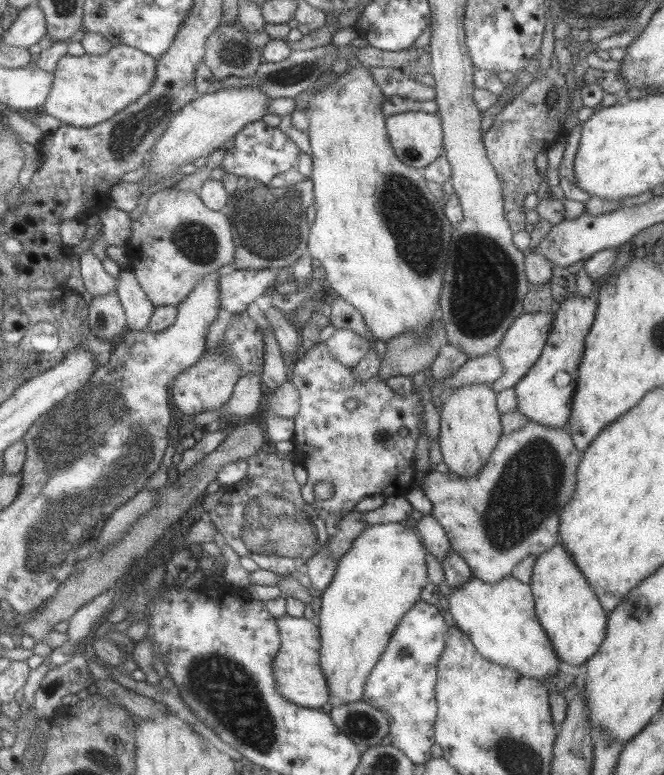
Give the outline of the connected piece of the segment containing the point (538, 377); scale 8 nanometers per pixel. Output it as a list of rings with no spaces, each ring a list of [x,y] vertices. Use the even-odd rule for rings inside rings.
[[[574,292],[563,301],[559,302],[554,307],[554,319],[548,332],[545,344],[541,350],[541,355],[533,363],[533,366],[520,378],[513,386],[515,398],[517,401],[518,410],[527,420],[531,420],[540,424],[541,426],[547,426],[548,428],[559,428],[566,430],[568,426],[568,418],[571,412],[571,401],[573,393],[576,387],[576,378],[579,363],[583,357],[584,352],[584,340],[591,328],[591,323],[595,318],[596,299],[593,294],[587,297],[579,297]],[[555,372],[567,372],[570,376],[570,381],[566,386],[559,387],[555,385],[553,381],[553,374]]]

